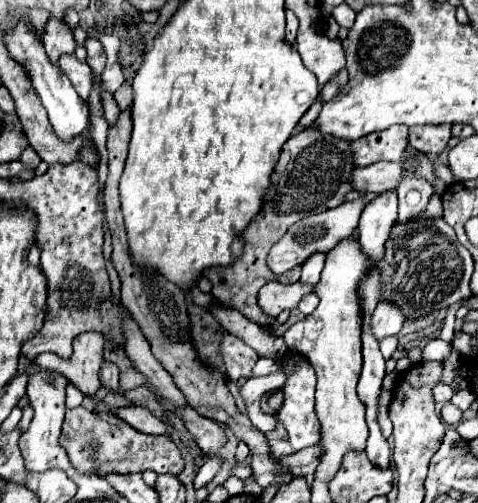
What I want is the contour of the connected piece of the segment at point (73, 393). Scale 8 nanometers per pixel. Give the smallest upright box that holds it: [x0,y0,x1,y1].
[66,385,84,409]

